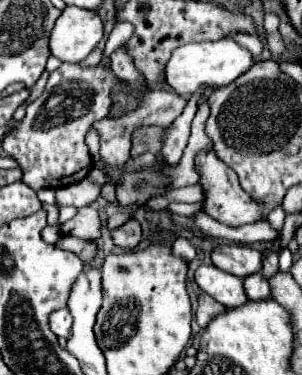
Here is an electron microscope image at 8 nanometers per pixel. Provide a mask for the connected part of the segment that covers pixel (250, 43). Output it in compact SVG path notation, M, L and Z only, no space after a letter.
M233 32L227 35L228 38L235 40L240 46L248 49L255 57L259 56L265 44L258 36L249 35L242 32Z

